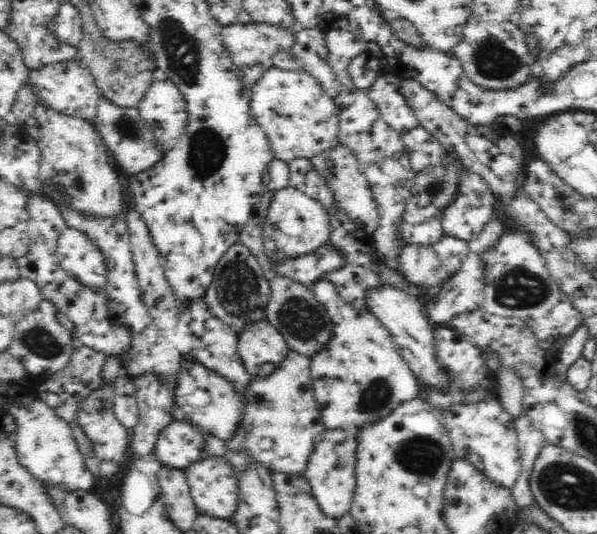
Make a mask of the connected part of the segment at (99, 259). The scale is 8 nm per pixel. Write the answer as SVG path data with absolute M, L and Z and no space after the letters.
M73 227L61 231L56 255L63 270L82 285L95 290L106 285L108 270L105 257L85 232Z

